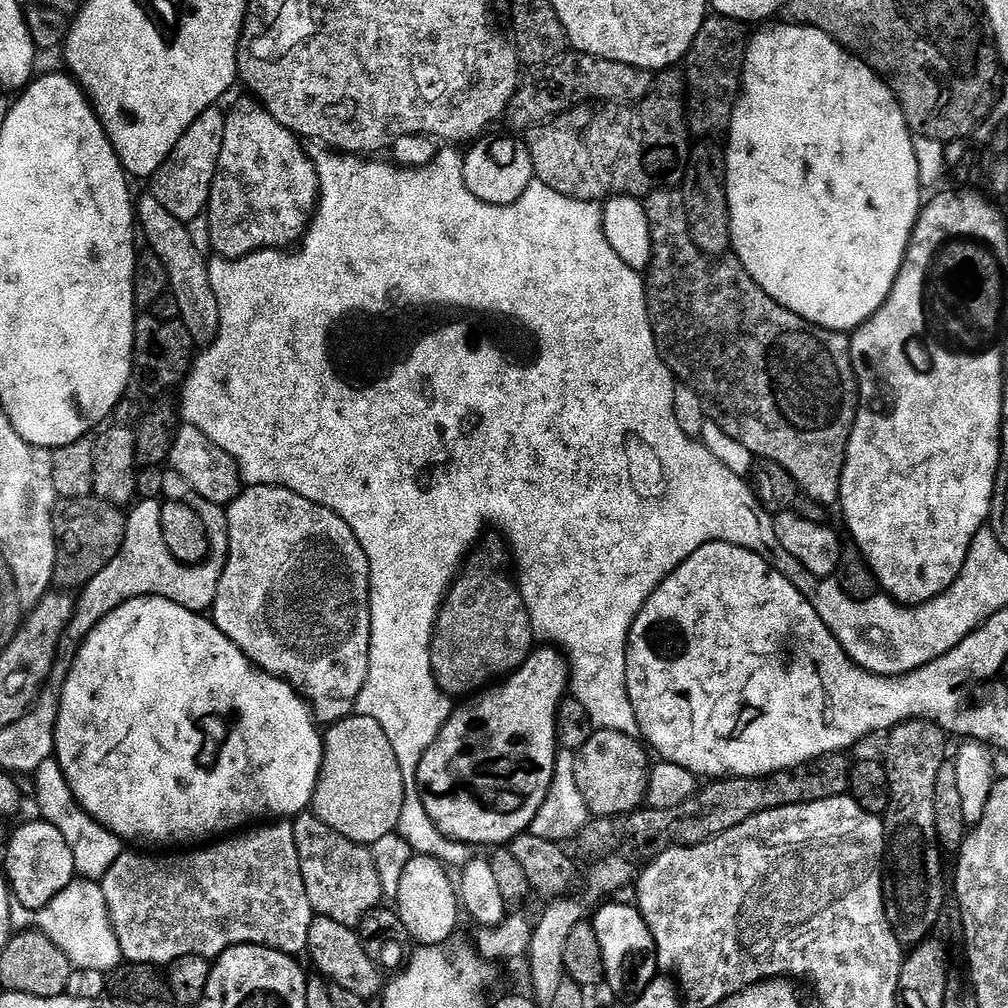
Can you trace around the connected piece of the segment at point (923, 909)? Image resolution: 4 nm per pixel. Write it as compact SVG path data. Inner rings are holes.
M908 720L887 733L882 763L888 779L888 809L882 813L884 821L884 858L882 861L882 887L884 889L884 913L893 938L901 949L911 950L925 943L944 908L944 868L940 865L942 849L936 839L934 822L934 782L938 782L938 770L946 763L944 747L949 737L929 720Z

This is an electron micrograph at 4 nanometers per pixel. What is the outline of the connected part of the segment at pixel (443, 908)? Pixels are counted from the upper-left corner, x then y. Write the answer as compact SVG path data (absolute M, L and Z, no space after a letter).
M413 855L412 860L402 872L394 895L394 911L399 916L405 933L412 936L420 946L444 946L452 936L458 912L458 888L448 877L449 869L430 856Z

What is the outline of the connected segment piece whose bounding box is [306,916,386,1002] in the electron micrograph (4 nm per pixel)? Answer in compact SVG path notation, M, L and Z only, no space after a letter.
M316 916L310 926L308 939L307 959L312 959L312 964L317 968L319 975L329 985L350 990L350 994L358 994L358 998L372 1002L376 996L381 995L385 987L385 977L380 977L382 968L377 961L366 954L359 935L353 929L342 926L342 922L334 922L325 916Z

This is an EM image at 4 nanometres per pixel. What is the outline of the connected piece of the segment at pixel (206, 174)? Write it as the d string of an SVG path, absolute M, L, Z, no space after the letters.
M223 107L208 108L178 138L178 146L170 150L166 162L158 166L158 170L150 178L150 195L162 205L174 218L185 222L193 222L205 215L212 189L212 179L218 166L218 158L222 154L222 138L224 137L224 121L226 112Z

